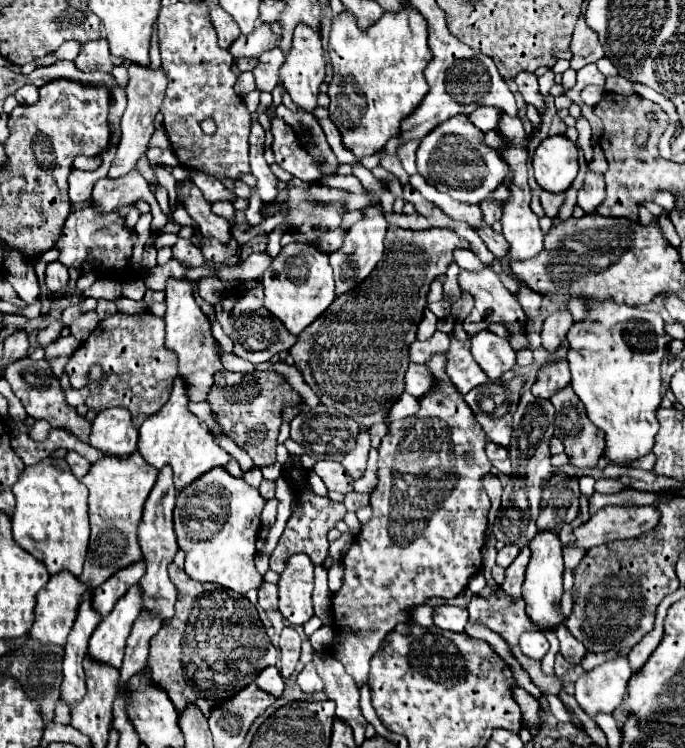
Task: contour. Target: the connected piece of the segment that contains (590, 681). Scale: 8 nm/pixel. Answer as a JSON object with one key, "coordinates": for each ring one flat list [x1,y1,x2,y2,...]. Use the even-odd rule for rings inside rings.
{"coordinates":[[627,658,609,660,579,676,575,682,575,700,589,718,611,714,627,694,629,678,631,668]]}

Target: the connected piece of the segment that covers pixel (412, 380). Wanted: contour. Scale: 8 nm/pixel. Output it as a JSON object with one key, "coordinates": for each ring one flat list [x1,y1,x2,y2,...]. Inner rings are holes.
{"coordinates":[[409,362,409,368,405,372,405,392,409,392,415,398,421,398,429,386,433,386,433,376,429,370,425,370,421,364]]}

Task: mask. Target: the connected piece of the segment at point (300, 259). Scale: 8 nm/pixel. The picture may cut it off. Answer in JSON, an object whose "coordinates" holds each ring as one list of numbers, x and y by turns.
{"coordinates":[[293,242,283,246,261,280,265,286,265,308,277,316,295,336,317,316,321,316,335,298,335,282,329,258,311,244]]}

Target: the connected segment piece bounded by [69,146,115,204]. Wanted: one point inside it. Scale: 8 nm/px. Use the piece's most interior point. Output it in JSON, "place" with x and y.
{"place":[81,183]}

